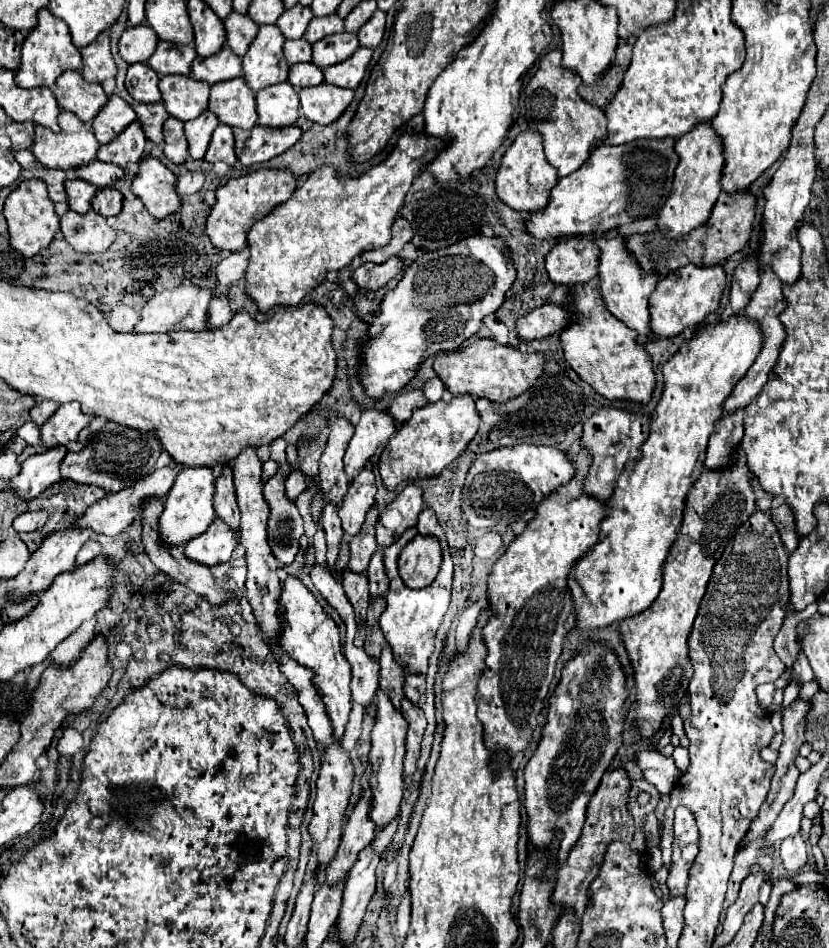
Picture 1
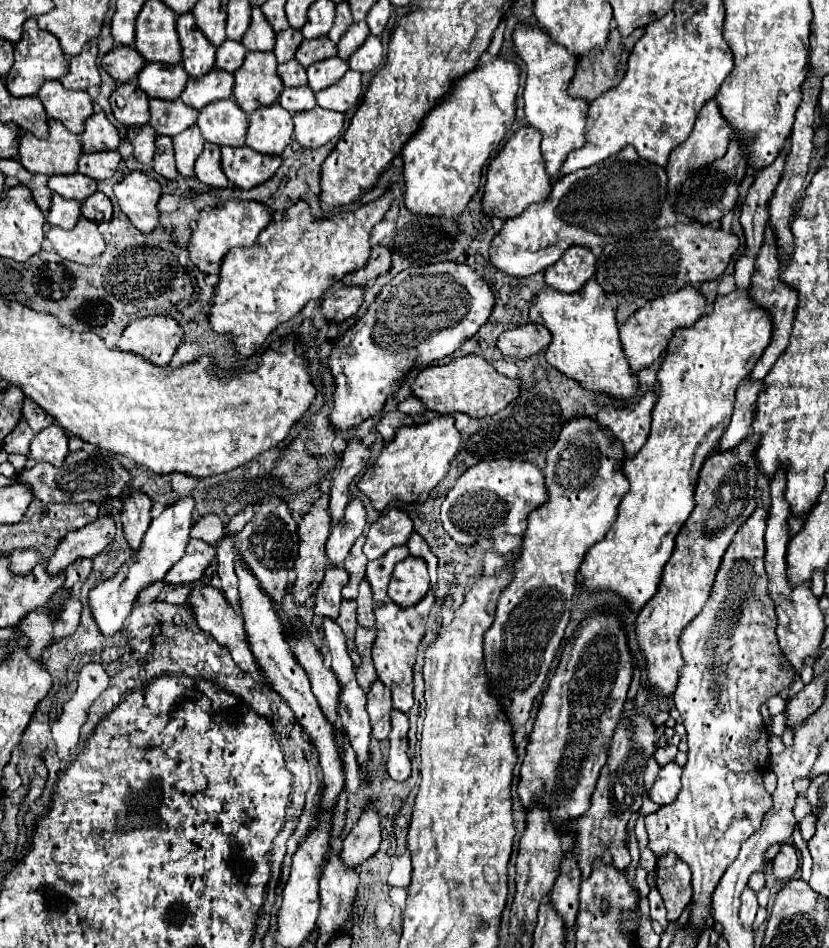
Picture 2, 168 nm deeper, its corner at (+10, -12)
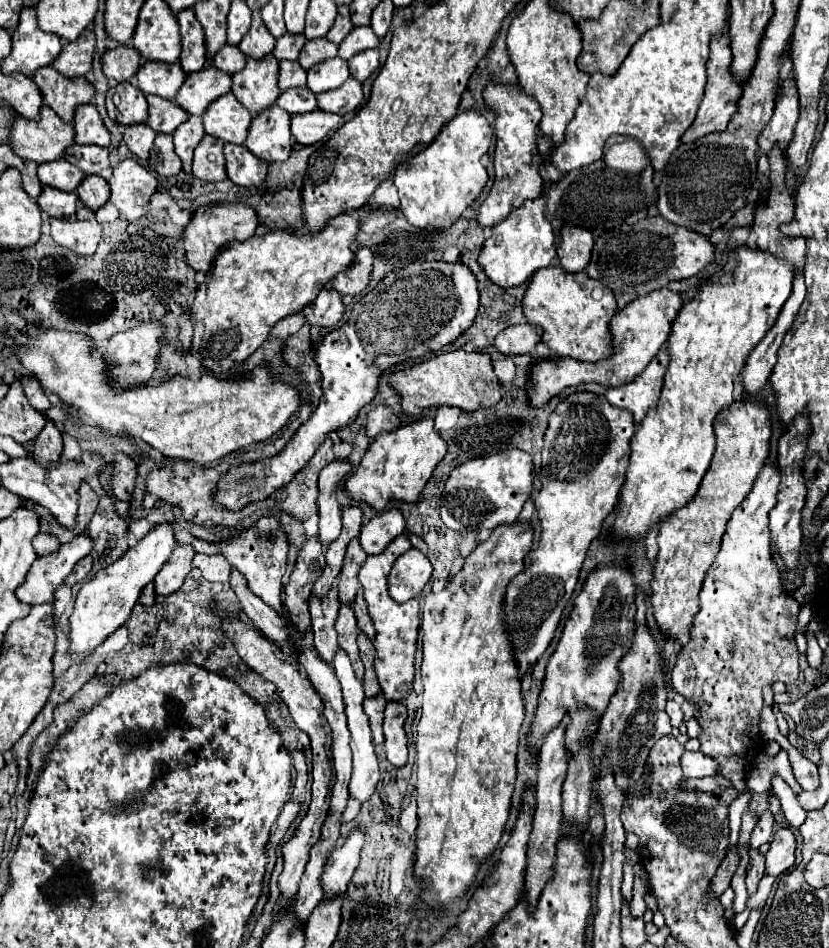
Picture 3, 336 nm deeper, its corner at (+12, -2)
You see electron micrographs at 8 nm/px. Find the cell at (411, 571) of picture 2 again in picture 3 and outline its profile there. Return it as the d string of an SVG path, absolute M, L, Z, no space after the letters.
M410 549L394 561L394 567L388 575L388 589L390 597L398 603L406 603L422 593L424 585L432 575L432 563L428 557L418 551Z

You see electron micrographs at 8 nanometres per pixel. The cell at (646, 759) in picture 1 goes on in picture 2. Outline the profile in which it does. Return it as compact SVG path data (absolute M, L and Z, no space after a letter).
M674 761L664 765L656 777L652 791L650 791L650 799L658 805L672 803L672 799L676 799L676 795L680 791L680 783L682 783L680 775L682 775L682 767L676 765Z

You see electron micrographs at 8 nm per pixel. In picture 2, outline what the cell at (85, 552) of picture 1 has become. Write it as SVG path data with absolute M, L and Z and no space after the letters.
M78 559L76 563L72 563L68 569L66 569L66 581L64 581L64 589L70 591L76 583L82 583L88 579L92 571L92 561L90 559Z

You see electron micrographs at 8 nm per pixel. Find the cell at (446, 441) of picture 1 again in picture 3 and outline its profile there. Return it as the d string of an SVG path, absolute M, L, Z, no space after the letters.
M424 417L394 431L380 433L370 443L356 471L352 471L346 479L346 491L354 501L364 501L378 511L382 511L390 501L418 501L424 485L444 455L446 441L434 429L432 417Z

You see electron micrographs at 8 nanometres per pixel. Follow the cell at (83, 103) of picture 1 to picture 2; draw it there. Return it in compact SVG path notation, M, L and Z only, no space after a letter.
M48 81L38 91L46 113L64 123L72 133L82 133L84 121L94 113L92 99L86 91L68 91L60 81Z

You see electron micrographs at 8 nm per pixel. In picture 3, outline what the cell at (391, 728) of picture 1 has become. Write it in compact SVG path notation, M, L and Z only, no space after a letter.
M354 827L346 837L344 845L336 847L334 853L330 853L330 861L326 863L326 869L322 873L324 897L334 897L344 893L348 881L352 879L358 867L364 839L366 839L366 833L360 827Z

